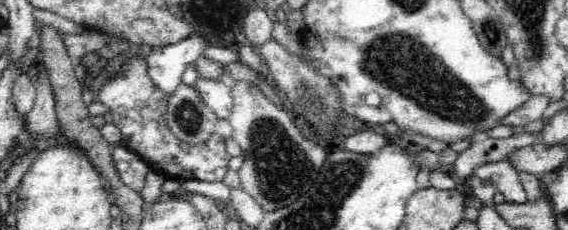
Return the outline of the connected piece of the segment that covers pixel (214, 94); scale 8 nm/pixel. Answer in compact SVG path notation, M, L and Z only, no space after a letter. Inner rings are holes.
M204 80L194 83L202 100L216 113L220 120L228 119L233 109L231 87L224 80Z

